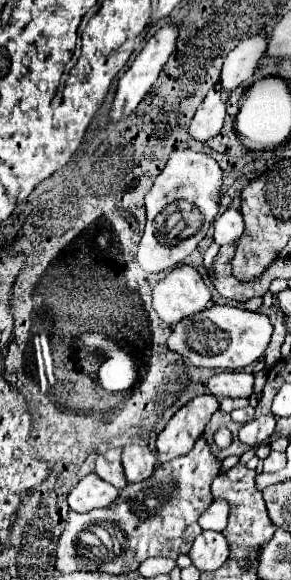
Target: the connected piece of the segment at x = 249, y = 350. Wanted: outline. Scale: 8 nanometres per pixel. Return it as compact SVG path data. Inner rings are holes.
M211 304L209 308L201 310L201 314L193 314L193 318L177 322L175 330L171 330L167 338L167 346L169 350L187 358L193 366L241 370L261 358L261 354L269 346L271 334L273 326L265 314L227 304Z

